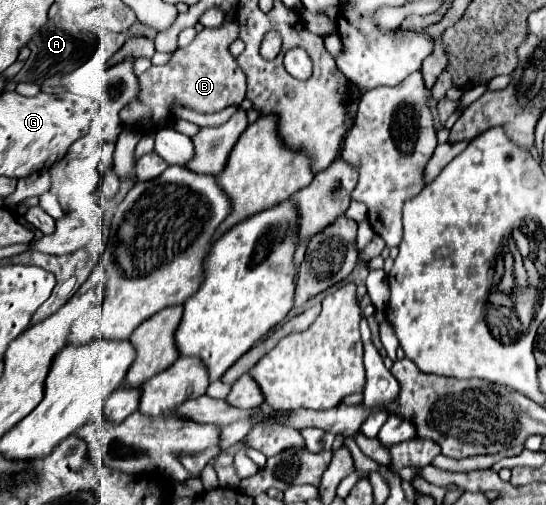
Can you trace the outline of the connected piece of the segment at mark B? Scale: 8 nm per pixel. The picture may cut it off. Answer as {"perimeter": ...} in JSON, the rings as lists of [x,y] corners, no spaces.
{"perimeter":[[[227,16],[221,28],[205,28],[189,46],[179,48],[167,64],[151,66],[147,72],[143,72],[139,76],[139,100],[133,100],[121,110],[121,122],[145,134],[169,124],[175,118],[175,106],[213,114],[227,108],[229,104],[241,104],[241,100],[245,98],[245,74],[229,52],[229,44],[237,38],[237,34],[239,28],[235,24],[235,16]]]}

